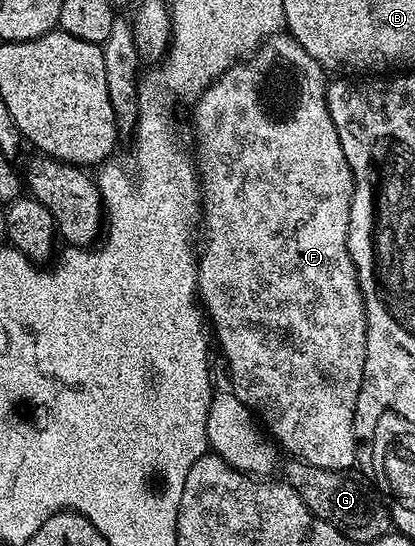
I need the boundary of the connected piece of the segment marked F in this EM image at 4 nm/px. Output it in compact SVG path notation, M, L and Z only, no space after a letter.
M288 33L277 35L267 35L262 40L258 50L253 55L243 58L241 61L229 67L219 79L215 79L201 95L197 96L194 107L194 135L198 138L198 151L196 149L196 166L200 176L200 188L202 201L200 204L200 225L202 223L202 247L197 252L198 256L198 294L201 306L212 324L212 331L218 334L218 343L222 346L222 355L226 358L226 363L230 366L229 386L240 401L254 412L255 416L264 424L265 430L272 436L275 444L283 452L291 451L289 454L293 458L301 459L304 463L311 463L320 469L332 469L333 471L350 471L355 466L358 458L358 438L354 435L354 414L356 413L356 401L360 393L360 385L364 377L364 357L366 356L366 310L364 309L364 297L360 293L360 285L356 277L356 265L348 253L348 221L350 220L350 206L352 205L352 193L354 192L354 174L344 157L344 149L340 145L340 137L336 133L336 125L328 113L326 104L326 89L328 86L327 72L316 61L316 57L311 57Z

